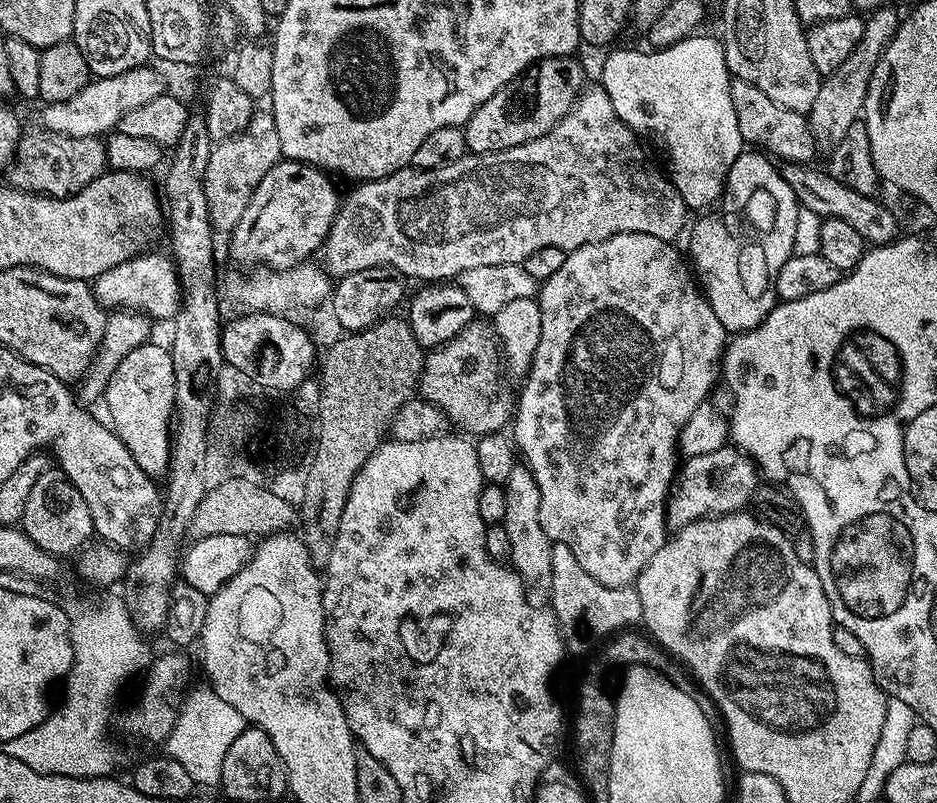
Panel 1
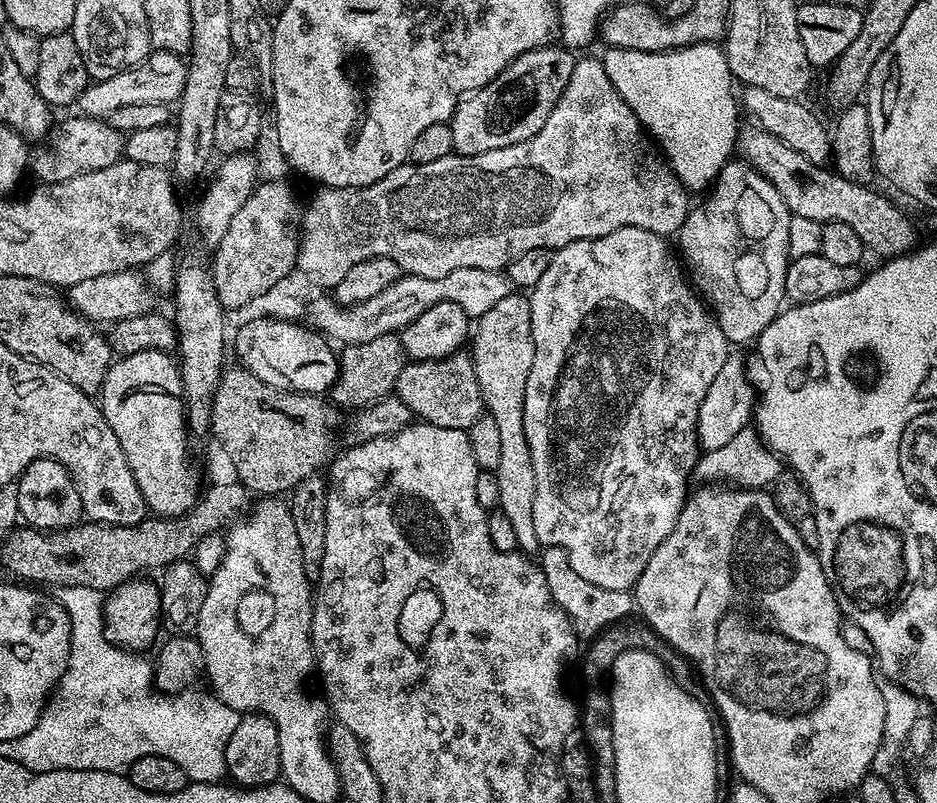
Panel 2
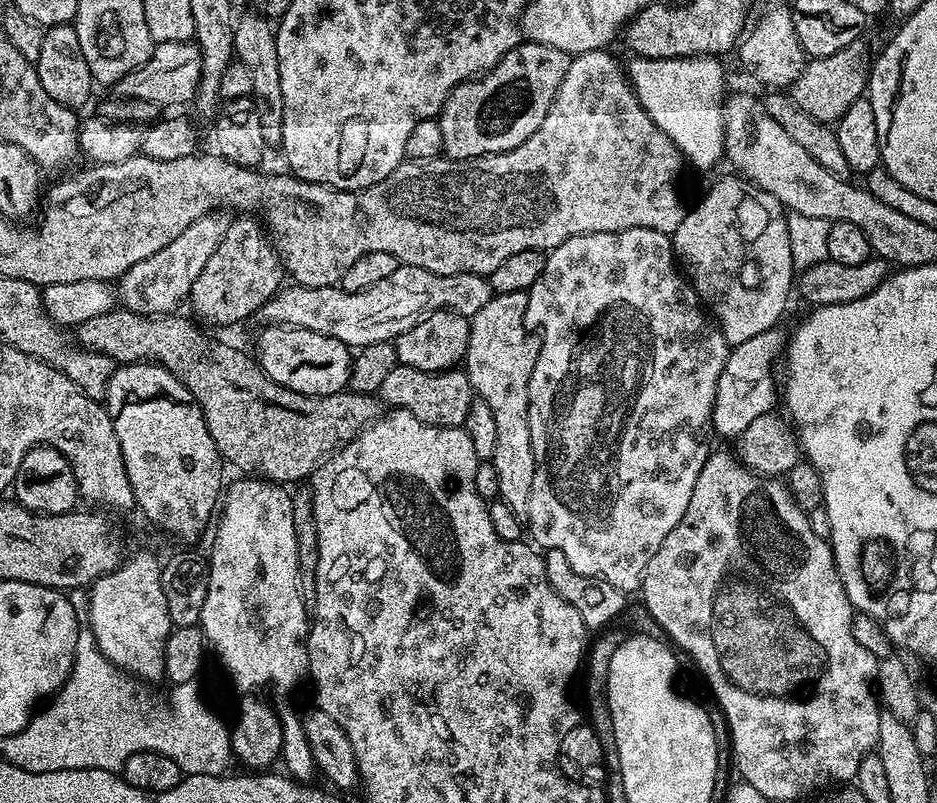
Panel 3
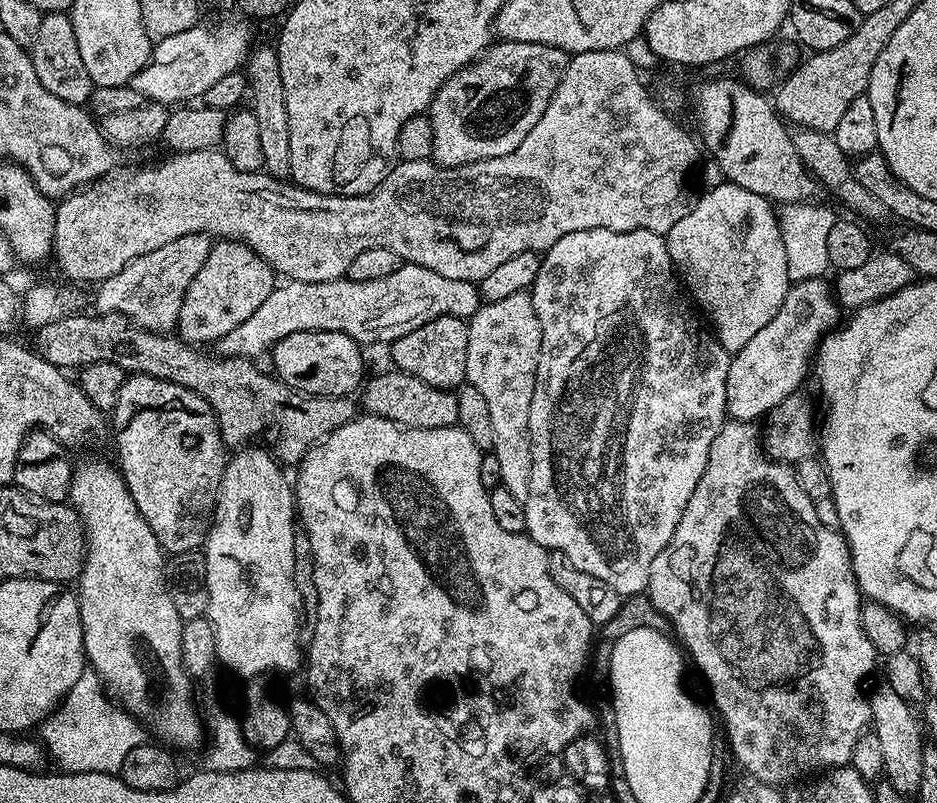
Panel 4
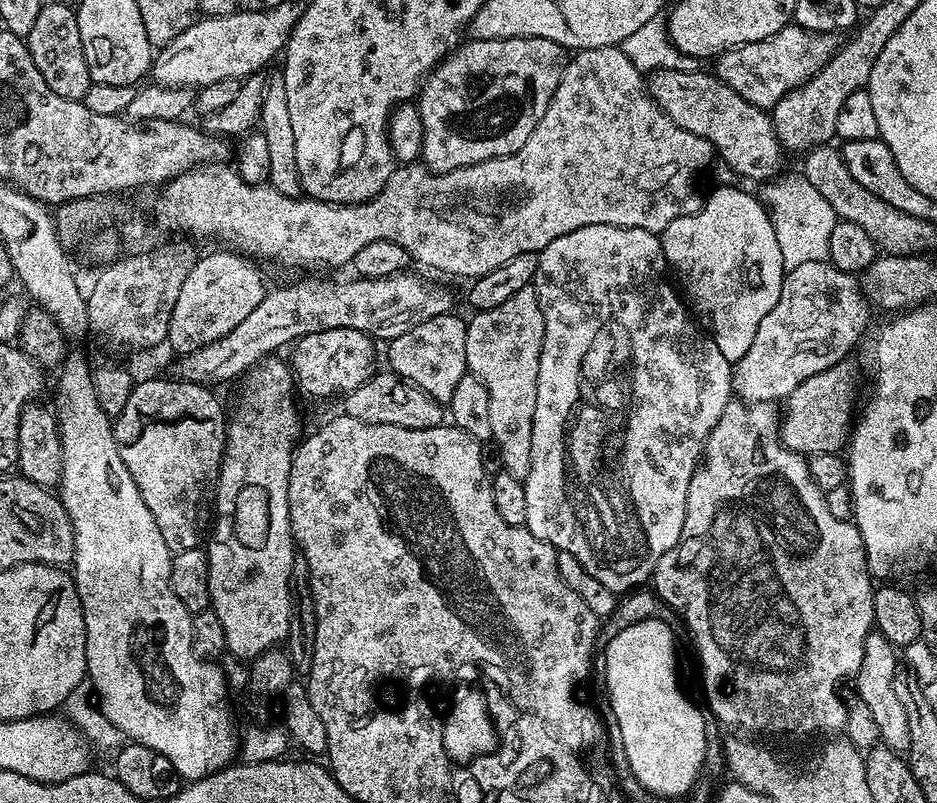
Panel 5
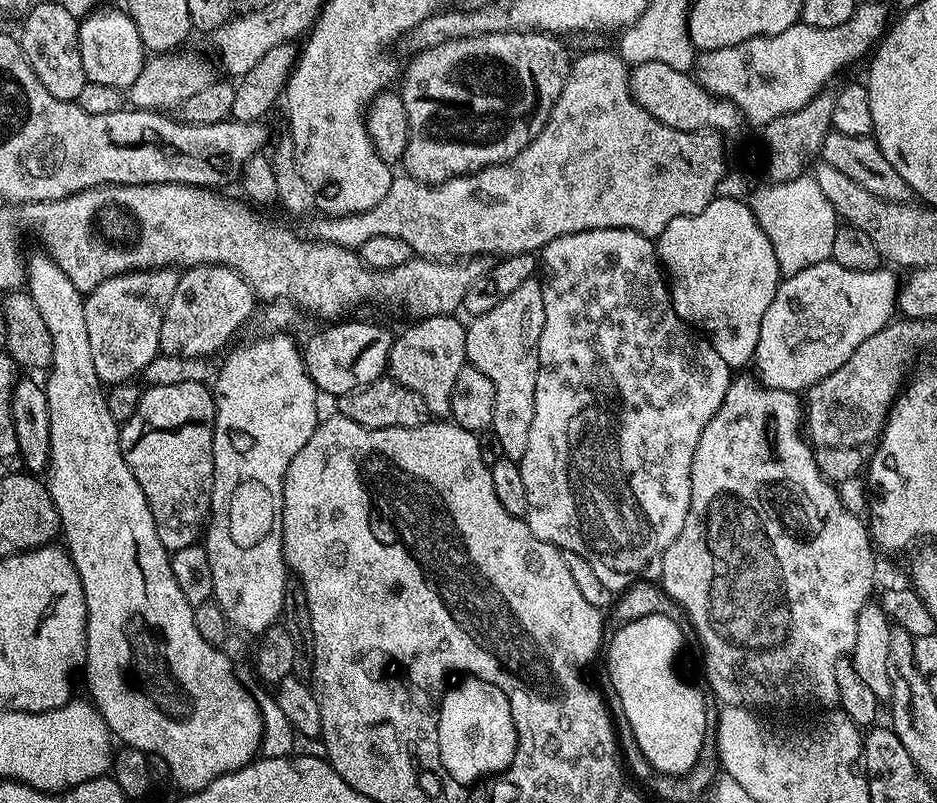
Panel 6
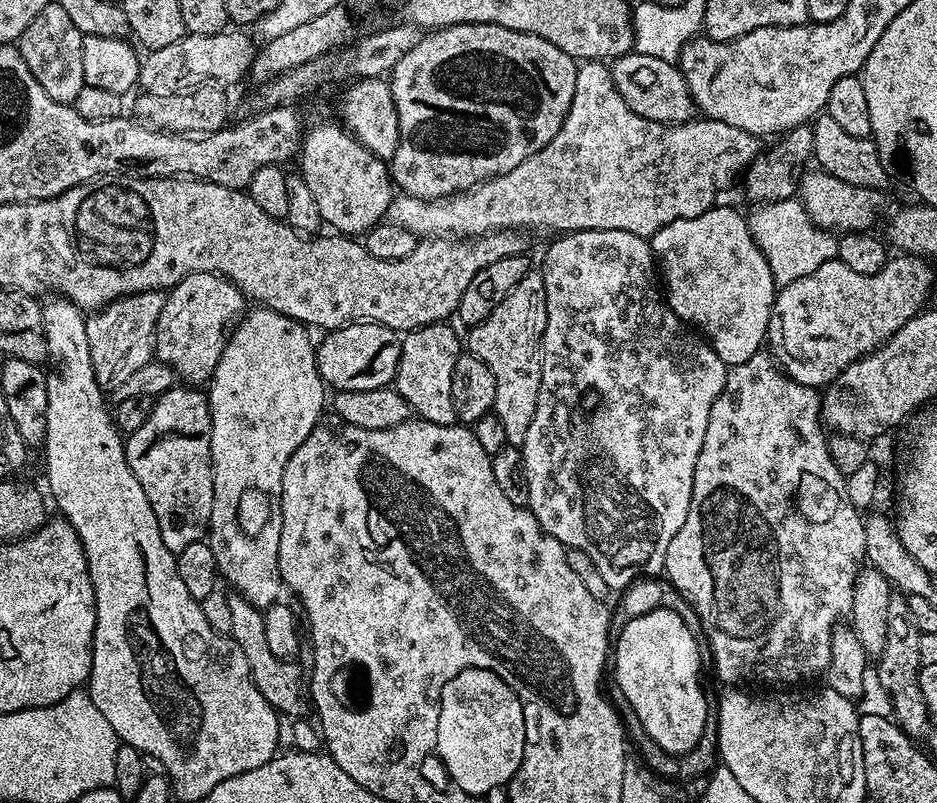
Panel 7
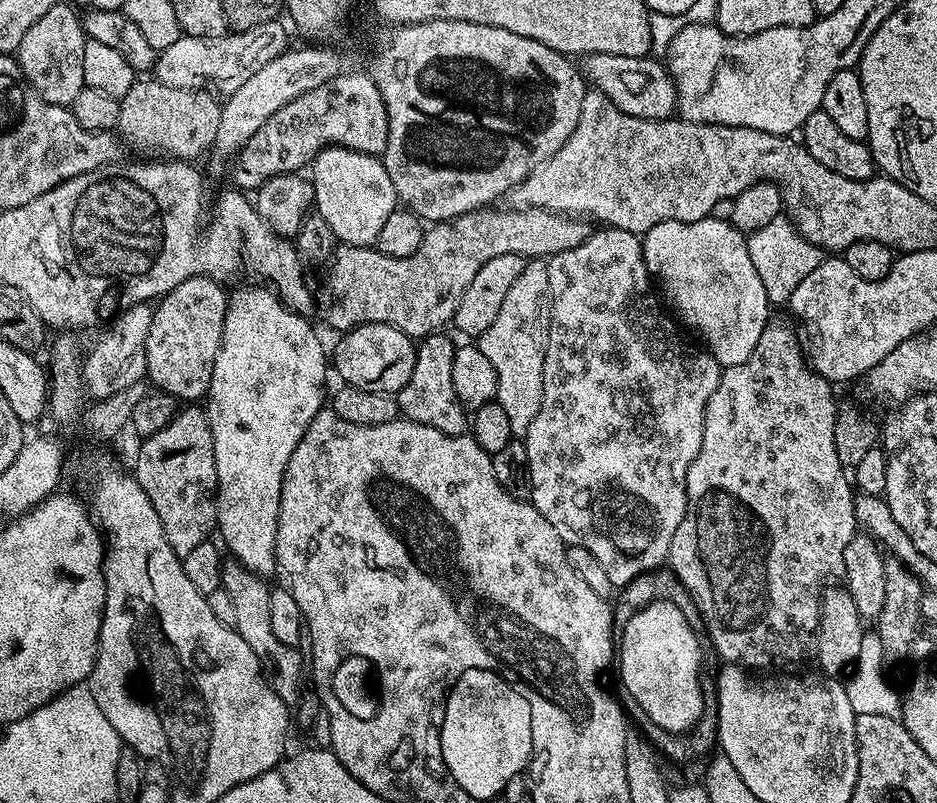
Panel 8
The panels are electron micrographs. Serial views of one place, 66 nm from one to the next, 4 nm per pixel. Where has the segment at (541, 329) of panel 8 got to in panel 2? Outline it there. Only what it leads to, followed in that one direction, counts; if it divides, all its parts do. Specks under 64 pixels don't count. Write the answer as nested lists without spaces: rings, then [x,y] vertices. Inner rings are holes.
[[[513,294],[502,298],[491,310],[486,310],[475,321],[474,331],[470,336],[470,355],[478,374],[478,384],[484,395],[484,405],[487,415],[494,418],[500,431],[500,461],[494,469],[498,478],[498,486],[502,493],[499,511],[510,518],[514,535],[518,538],[518,549],[525,554],[536,554],[542,545],[538,533],[534,531],[534,458],[530,458],[530,446],[526,442],[524,429],[524,399],[526,398],[526,378],[530,378],[530,366],[534,366],[534,338],[530,322],[531,299],[524,294]]]

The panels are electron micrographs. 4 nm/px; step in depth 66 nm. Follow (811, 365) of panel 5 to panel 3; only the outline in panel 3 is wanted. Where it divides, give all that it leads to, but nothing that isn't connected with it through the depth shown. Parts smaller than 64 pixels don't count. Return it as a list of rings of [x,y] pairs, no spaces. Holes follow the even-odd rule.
[[[779,327],[766,330],[747,342],[735,345],[722,366],[722,374],[716,383],[716,397],[712,411],[712,430],[718,437],[739,438],[742,430],[762,414],[773,411],[778,404],[778,380],[772,377],[772,367],[776,359],[786,352],[786,336]]]

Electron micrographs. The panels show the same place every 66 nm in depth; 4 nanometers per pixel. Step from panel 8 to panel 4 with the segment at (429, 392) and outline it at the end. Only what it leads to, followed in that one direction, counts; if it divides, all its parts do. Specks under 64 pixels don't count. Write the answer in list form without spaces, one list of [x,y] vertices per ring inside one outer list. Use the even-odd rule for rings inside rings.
[[[439,316],[418,330],[410,330],[410,334],[402,334],[402,338],[392,341],[390,351],[397,369],[414,378],[422,378],[430,386],[438,386],[449,390],[459,389],[465,383],[466,374],[466,338],[467,323],[458,316]]]

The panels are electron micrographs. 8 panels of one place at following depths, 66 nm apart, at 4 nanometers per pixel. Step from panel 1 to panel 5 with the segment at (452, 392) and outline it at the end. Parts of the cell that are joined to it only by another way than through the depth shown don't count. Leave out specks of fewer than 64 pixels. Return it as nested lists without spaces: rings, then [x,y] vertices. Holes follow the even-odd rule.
[[[383,371],[369,376],[366,382],[362,382],[362,386],[358,386],[358,390],[350,390],[348,395],[343,397],[343,415],[358,418],[358,422],[370,422],[378,426],[406,426],[410,430],[439,428],[445,423],[445,405],[431,400],[418,386],[403,380],[395,372]]]

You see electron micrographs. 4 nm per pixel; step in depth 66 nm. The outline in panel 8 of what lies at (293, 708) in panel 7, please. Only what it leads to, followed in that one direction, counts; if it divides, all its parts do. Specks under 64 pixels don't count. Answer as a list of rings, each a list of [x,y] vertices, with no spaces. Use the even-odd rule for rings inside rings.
[[[235,562],[225,563],[222,587],[234,602],[235,630],[242,634],[242,638],[246,638],[250,650],[254,650],[254,654],[260,659],[268,687],[283,704],[296,706],[301,703],[300,691],[304,688],[304,680],[306,684],[306,656],[305,653],[304,656],[300,653],[299,647],[286,646],[274,636],[274,629],[270,626],[270,588],[264,584],[267,583],[255,572],[250,572]]]

